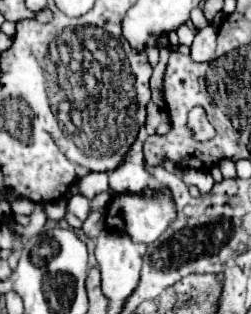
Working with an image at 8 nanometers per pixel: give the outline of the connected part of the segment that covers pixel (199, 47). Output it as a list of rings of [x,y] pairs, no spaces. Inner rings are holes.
[[[212,25],[204,27],[198,31],[192,47],[190,47],[190,57],[198,63],[204,63],[204,61],[210,61],[214,59],[214,49],[216,49],[216,29]]]

